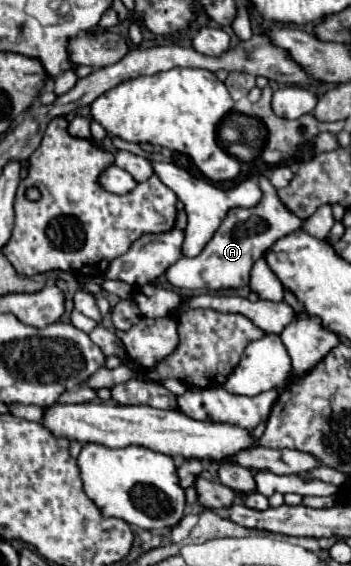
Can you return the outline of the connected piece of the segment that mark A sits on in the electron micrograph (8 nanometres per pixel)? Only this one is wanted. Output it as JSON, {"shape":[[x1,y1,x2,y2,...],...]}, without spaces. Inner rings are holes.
{"shape":[[267,176,259,178,259,186,263,192,263,198,257,206,251,208,233,208,219,230,215,232,213,240,205,246,205,250,195,258,179,258,169,270,167,280,177,288,207,288,207,290,221,290,221,288,239,288,249,284,249,272,253,264,263,258,265,250,273,246,279,238,283,238,289,232,295,232,301,228,303,220,299,220,293,212,287,210,287,206,279,200,277,190,271,186]]}

